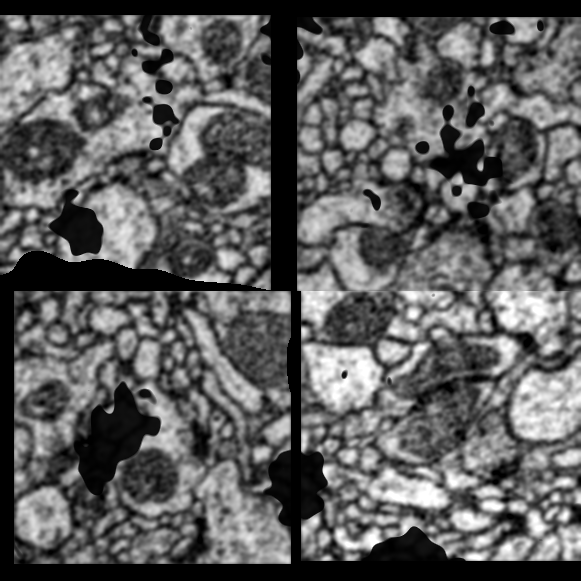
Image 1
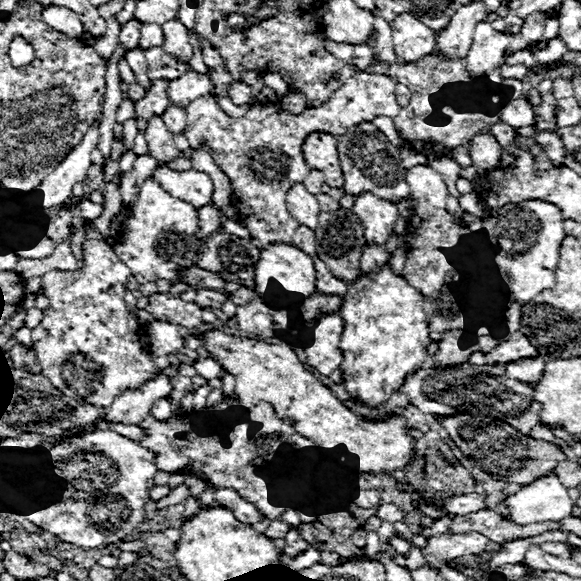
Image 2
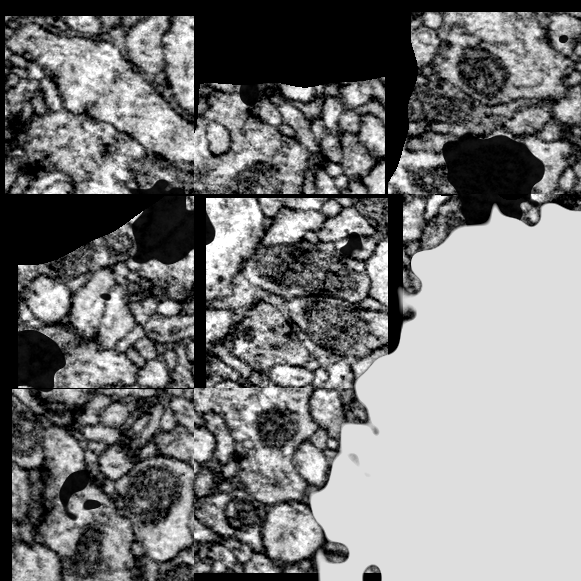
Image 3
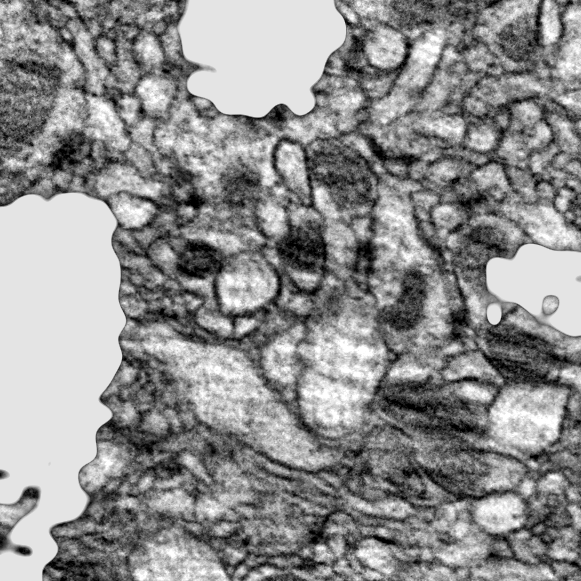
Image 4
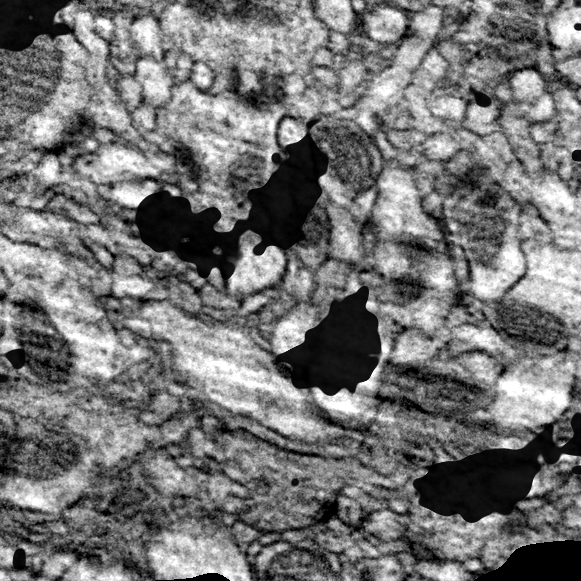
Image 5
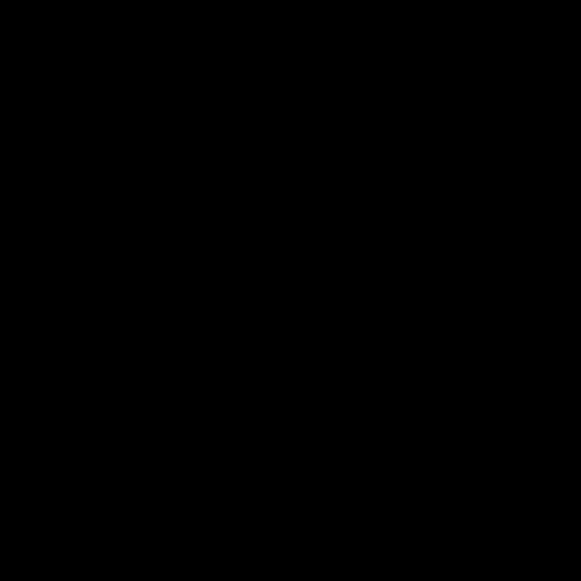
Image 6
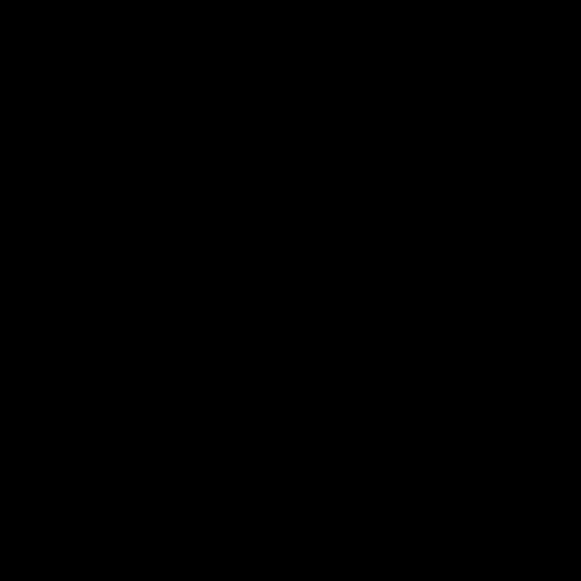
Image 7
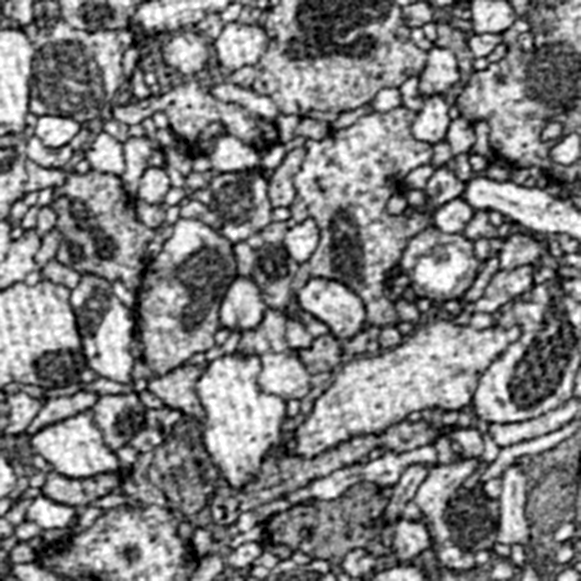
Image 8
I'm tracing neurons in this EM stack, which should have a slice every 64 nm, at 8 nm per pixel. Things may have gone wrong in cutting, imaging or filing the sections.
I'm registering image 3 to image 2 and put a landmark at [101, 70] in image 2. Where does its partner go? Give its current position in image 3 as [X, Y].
[299, 160]

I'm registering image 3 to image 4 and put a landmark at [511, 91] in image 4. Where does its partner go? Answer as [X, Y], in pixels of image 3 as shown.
[177, 334]

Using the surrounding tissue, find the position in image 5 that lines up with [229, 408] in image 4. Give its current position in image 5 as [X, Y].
[239, 385]

